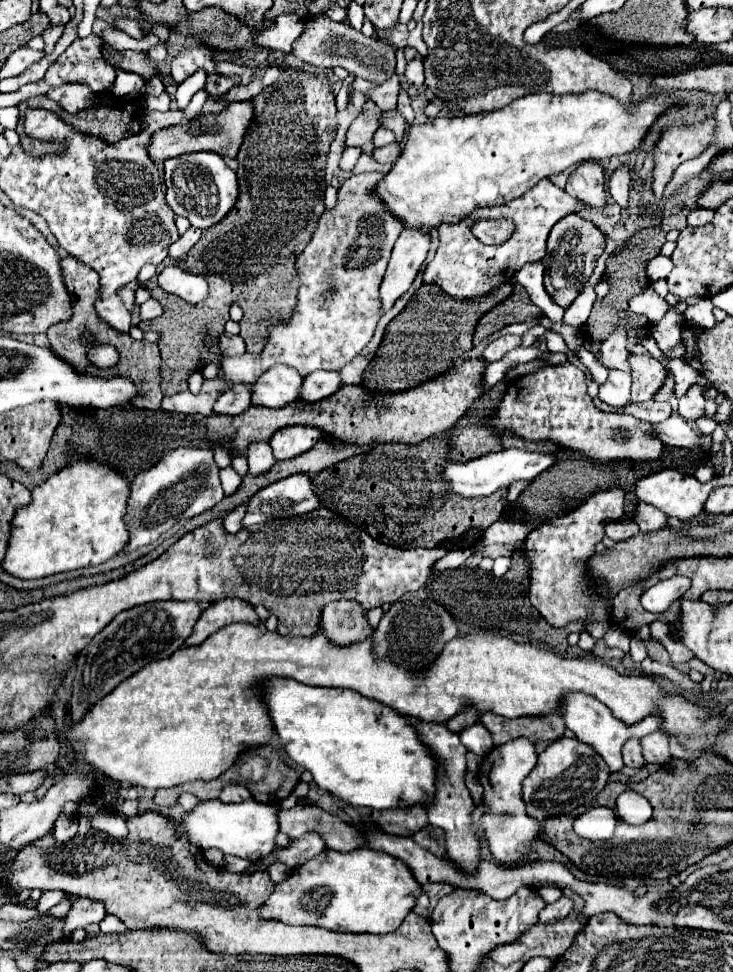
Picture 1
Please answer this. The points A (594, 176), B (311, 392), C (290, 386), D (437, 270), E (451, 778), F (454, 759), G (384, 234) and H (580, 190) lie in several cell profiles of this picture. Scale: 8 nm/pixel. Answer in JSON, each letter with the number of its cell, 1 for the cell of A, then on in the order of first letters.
{"A":1,"B":2,"C":3,"D":4,"E":5,"F":5,"G":6,"H":1}

